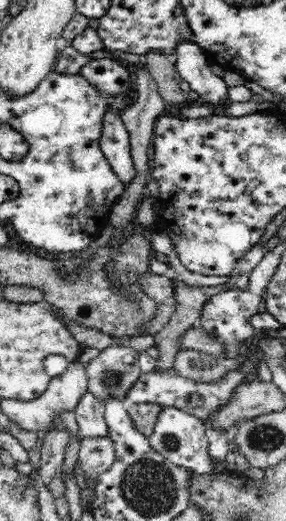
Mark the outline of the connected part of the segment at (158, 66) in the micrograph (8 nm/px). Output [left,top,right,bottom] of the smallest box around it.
[143,52,190,106]

